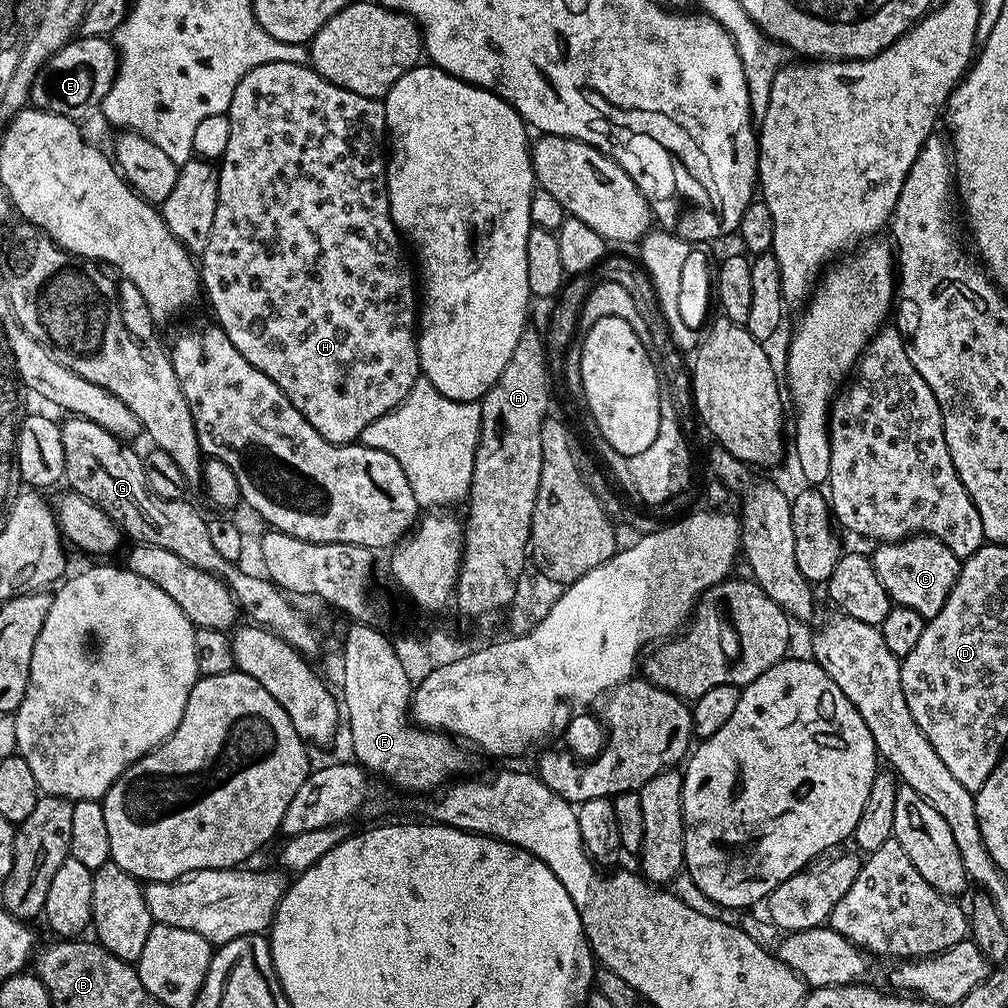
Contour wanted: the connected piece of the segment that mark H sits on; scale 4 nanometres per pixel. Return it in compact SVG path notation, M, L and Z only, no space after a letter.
M266 62L262 66L254 66L254 70L250 70L250 74L246 74L238 82L238 86L234 90L234 98L230 98L230 106L226 113L227 120L228 137L224 140L224 157L218 160L218 206L214 210L214 226L210 230L210 242L206 242L206 250L198 260L203 295L206 300L208 296L208 304L212 307L213 314L216 315L215 323L224 331L226 338L230 338L230 342L234 342L234 350L238 350L238 354L242 354L242 358L246 358L246 362L250 362L250 366L262 370L262 374L266 374L266 378L270 378L270 382L274 382L274 386L278 386L278 390L282 390L282 394L286 394L286 398L290 398L294 410L298 410L298 414L302 414L302 418L306 418L306 422L310 422L310 426L314 426L314 430L318 430L318 434L322 434L322 438L326 438L331 444L350 444L359 441L362 430L366 430L366 426L370 426L370 422L382 418L382 414L386 414L397 408L399 404L403 404L404 399L410 394L414 382L421 379L422 376L420 355L416 345L418 339L418 288L414 283L413 269L412 272L408 269L408 260L404 257L405 245L402 243L401 233L397 232L392 216L388 212L388 165L386 151L384 152L386 125L383 103L380 100L366 98L362 94L354 94L337 84L331 84L326 78L319 76L308 64Z

